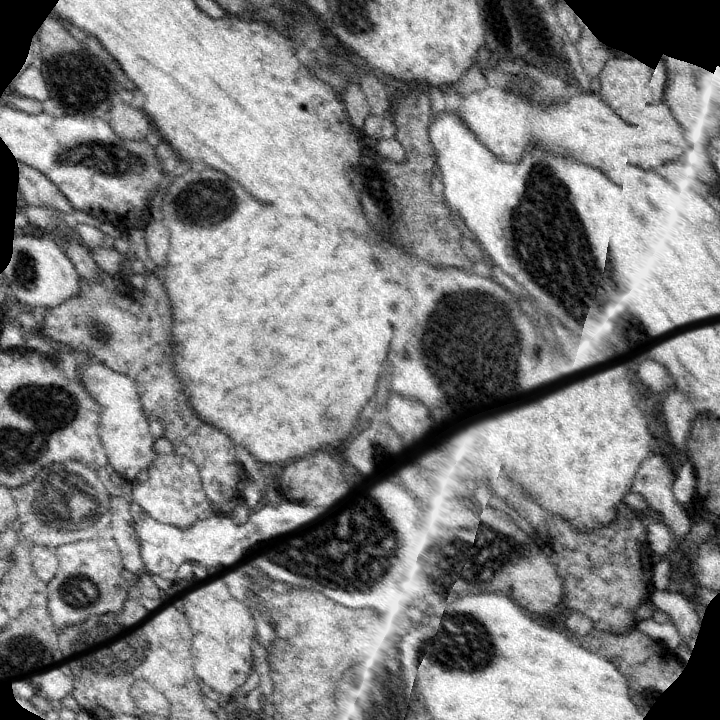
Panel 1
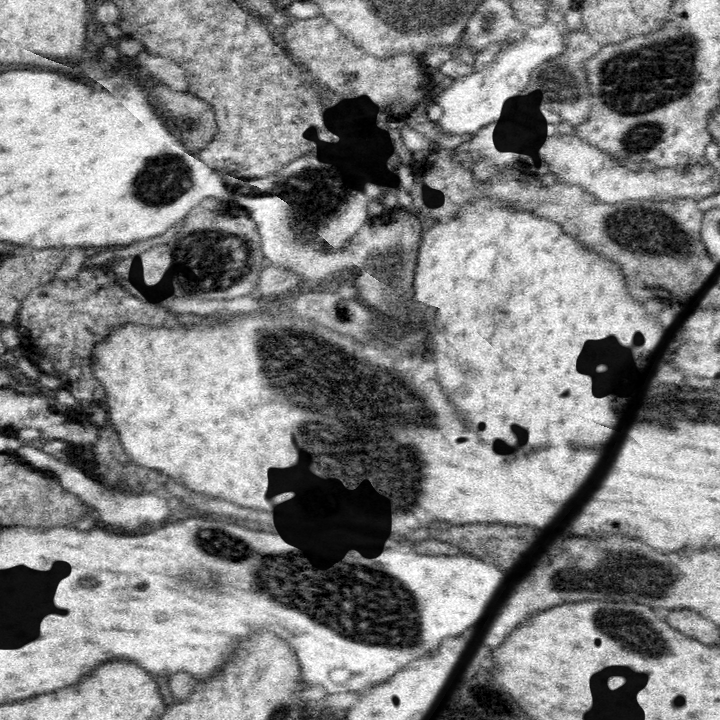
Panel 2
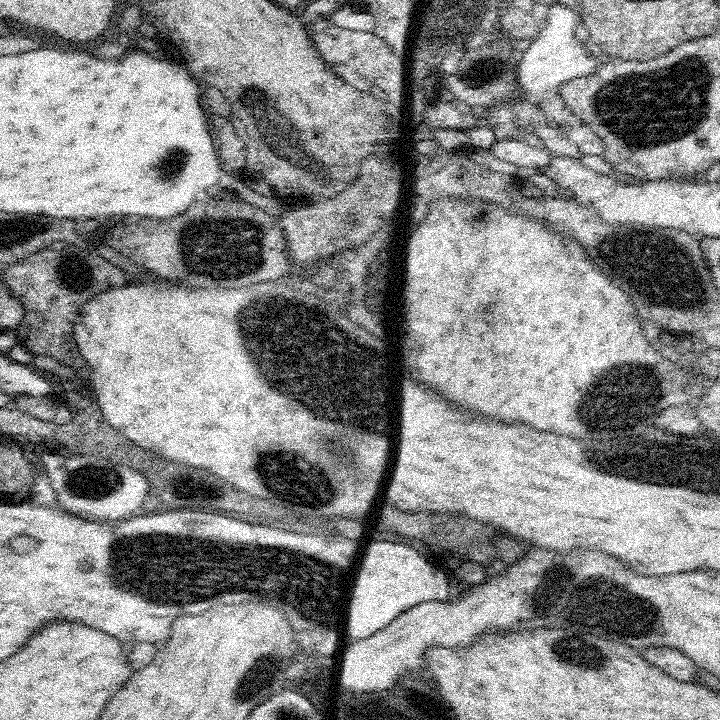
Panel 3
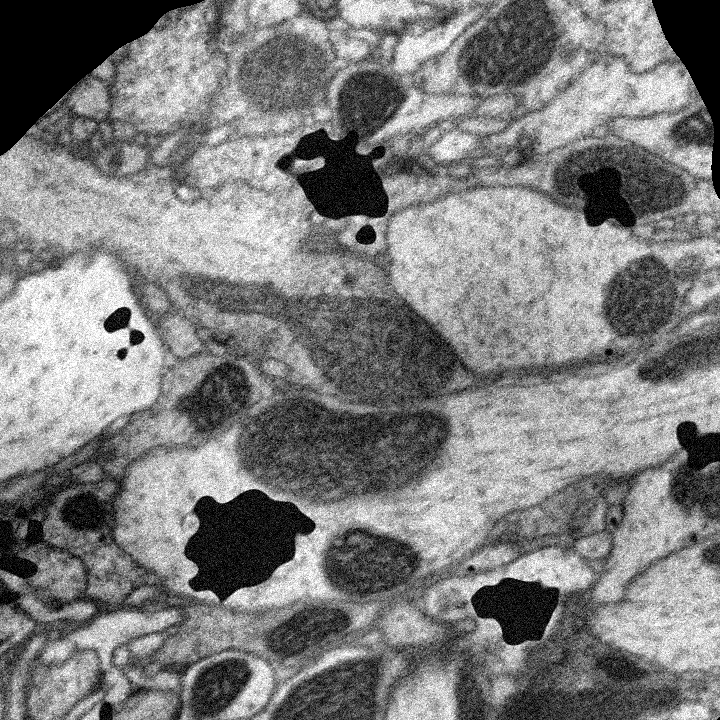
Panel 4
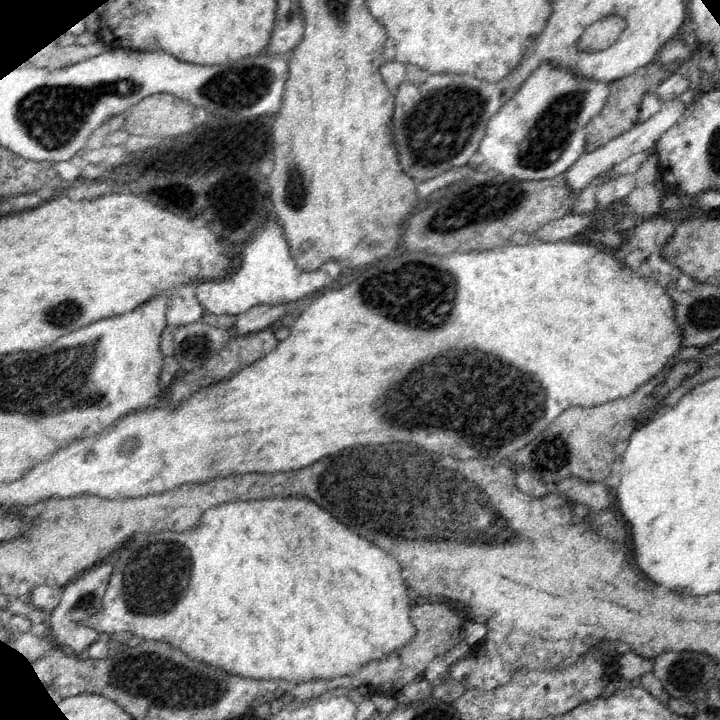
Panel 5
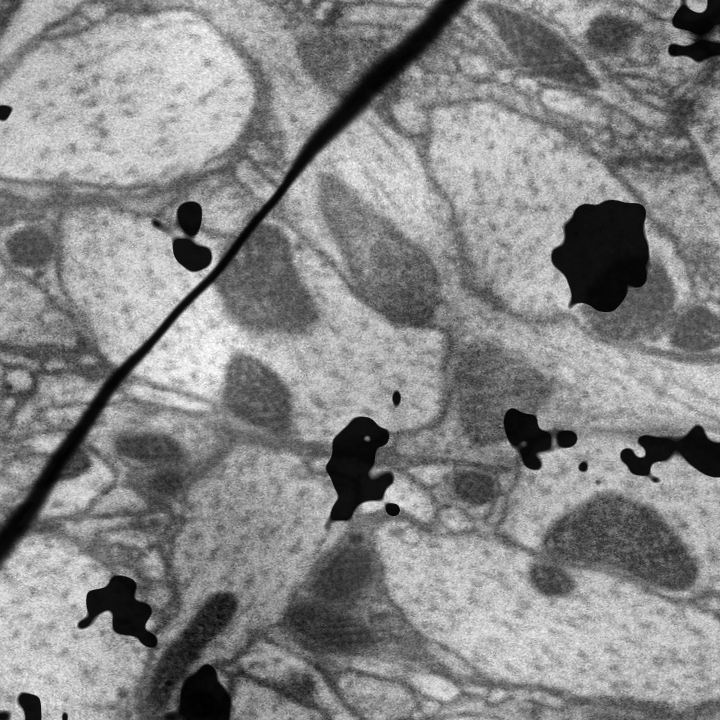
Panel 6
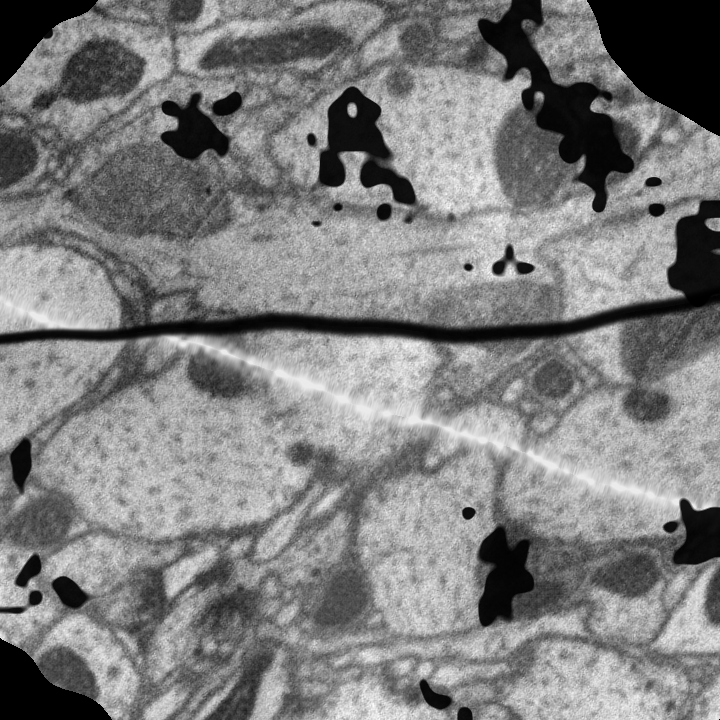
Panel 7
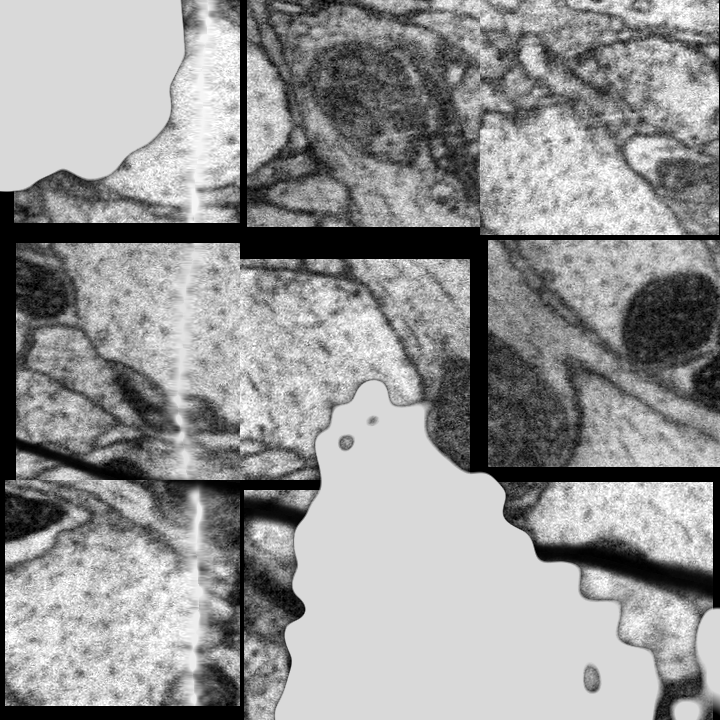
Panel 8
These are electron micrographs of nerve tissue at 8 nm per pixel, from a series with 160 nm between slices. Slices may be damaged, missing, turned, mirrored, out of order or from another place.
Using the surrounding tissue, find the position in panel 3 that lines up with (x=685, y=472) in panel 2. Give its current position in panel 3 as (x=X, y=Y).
(x=684, y=524)

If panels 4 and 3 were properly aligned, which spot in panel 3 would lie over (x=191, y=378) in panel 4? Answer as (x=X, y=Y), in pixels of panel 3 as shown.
(x=228, y=212)

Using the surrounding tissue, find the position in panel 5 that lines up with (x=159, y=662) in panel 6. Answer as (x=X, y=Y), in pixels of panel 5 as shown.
(x=355, y=30)

